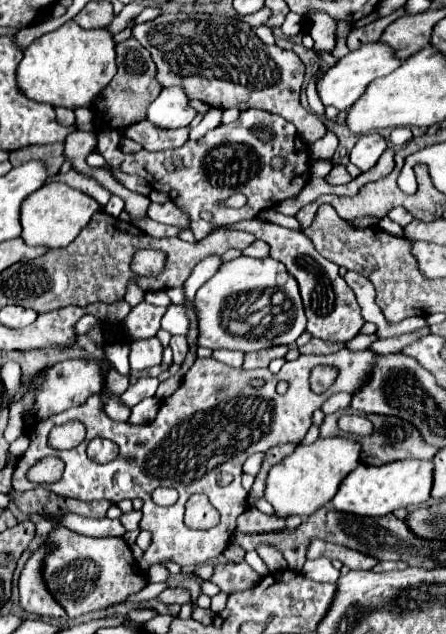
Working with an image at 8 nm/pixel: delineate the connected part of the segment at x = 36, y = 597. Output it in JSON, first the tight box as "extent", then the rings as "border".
{"extent":[19,546,67,618],"border":[[[39,546],[33,556],[27,560],[21,578],[19,578],[19,606],[27,614],[37,614],[37,616],[51,616],[51,618],[67,618],[63,608],[53,600],[53,596],[47,592],[43,578],[41,578],[41,566],[43,566],[43,556],[47,554],[47,546]]]}

